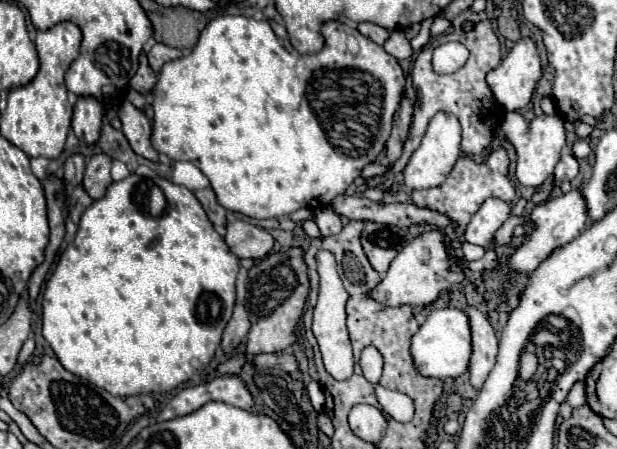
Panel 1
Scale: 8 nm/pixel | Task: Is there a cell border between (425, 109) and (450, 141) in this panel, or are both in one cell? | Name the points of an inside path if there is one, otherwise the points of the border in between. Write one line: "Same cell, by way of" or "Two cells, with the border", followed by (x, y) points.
Two cells, with the border (402, 173), (410, 156), (421, 144), (430, 120), (440, 112), (450, 113), (458, 118), (461, 124), (462, 154)

